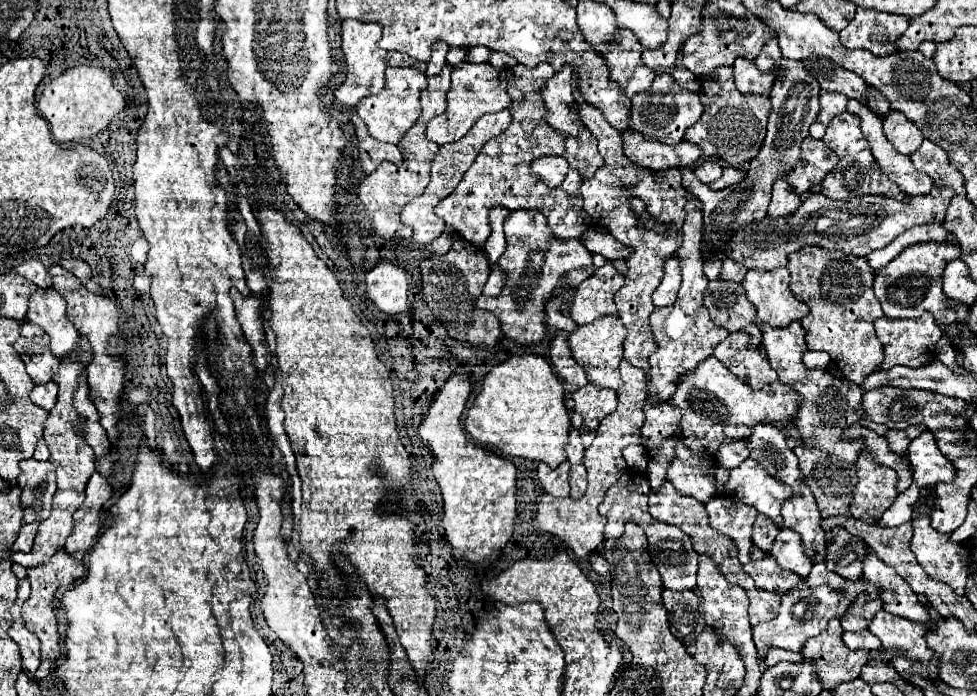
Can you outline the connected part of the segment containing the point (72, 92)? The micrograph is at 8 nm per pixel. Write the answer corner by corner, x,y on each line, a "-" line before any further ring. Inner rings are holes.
72,67
52,79
36,103
38,113
48,121
52,137
58,143
78,143
104,131
126,107
126,99
112,87
112,77
98,67

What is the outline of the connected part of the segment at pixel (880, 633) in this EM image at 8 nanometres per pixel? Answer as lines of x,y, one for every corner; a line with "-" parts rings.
878,611
868,627
882,641
882,647
886,649
900,647
906,651
908,659
920,659
920,661
894,661
892,665
898,673
910,671
922,677
938,675
938,663
932,661
932,651
928,649
924,639
926,627
922,623
912,623
908,619
890,615
888,611

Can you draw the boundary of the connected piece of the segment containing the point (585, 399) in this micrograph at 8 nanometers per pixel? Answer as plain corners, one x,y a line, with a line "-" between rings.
584,385
572,395
572,401
574,401
574,411
584,417
580,435
586,449
594,441
600,421
612,411
616,411
616,393
610,389
596,389
596,387

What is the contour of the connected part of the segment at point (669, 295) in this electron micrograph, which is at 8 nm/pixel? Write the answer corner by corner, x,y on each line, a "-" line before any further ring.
672,257
672,259
666,261
666,267
664,267
664,279
662,279
660,287
654,291
654,295
652,295
652,303
654,303
656,307
673,305
676,301
681,281
682,276
680,274
678,259

